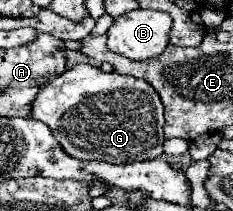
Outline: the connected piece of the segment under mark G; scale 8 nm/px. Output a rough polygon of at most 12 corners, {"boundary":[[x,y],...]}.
{"boundary":[[74,65],[32,101],[64,153],[162,155],[144,79]]}

